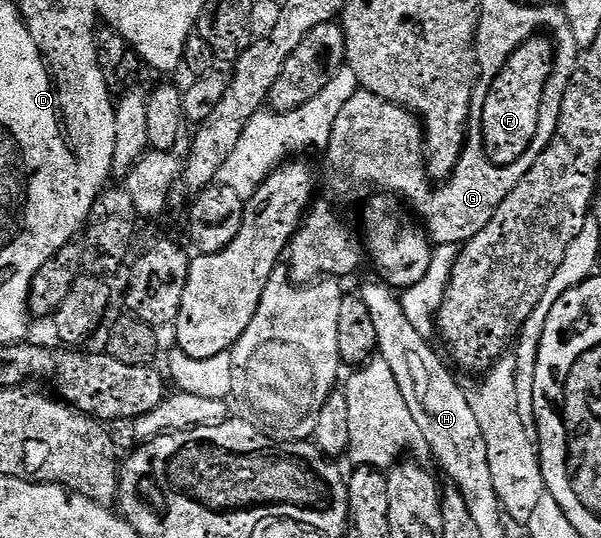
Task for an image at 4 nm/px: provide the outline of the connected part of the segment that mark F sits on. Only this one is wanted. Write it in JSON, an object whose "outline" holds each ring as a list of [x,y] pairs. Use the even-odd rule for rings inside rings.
{"outline":[[[532,36],[515,49],[489,84],[480,117],[480,142],[489,163],[496,167],[508,167],[520,159],[535,137],[554,63],[554,49],[542,36]]]}

